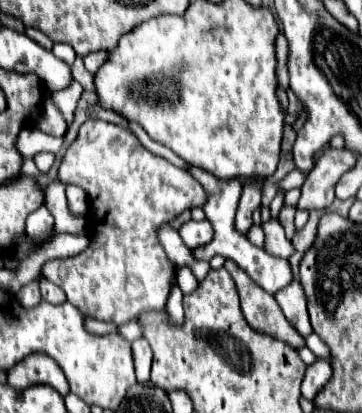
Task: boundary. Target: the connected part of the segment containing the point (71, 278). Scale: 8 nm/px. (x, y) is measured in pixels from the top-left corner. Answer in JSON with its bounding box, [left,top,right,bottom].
[42,119,206,325]

